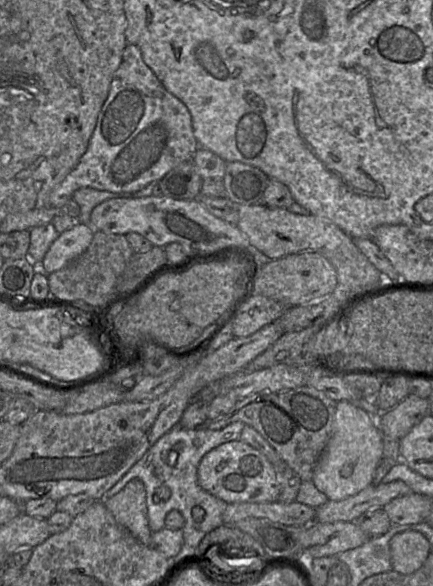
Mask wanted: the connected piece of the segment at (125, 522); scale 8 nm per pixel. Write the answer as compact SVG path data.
M133 479L117 494L104 502L115 520L125 527L137 540L150 545L152 531L148 524L145 486Z

